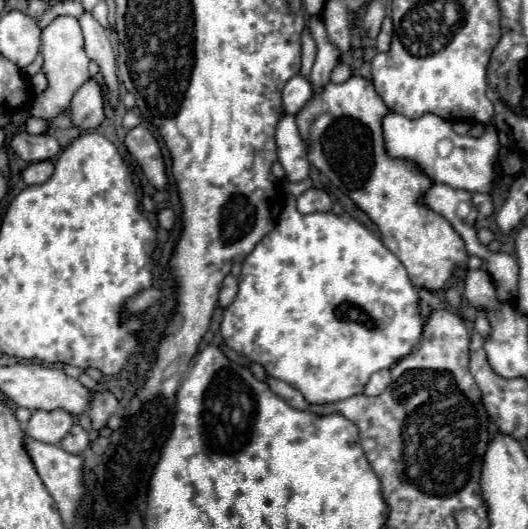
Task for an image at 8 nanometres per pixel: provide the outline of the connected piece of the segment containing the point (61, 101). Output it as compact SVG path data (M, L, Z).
M57 16L47 28L41 30L41 46L43 46L43 60L45 60L43 72L47 74L49 88L33 98L29 112L39 118L57 118L69 110L73 94L89 78L89 72L87 72L89 58L83 48L81 26L73 16Z

